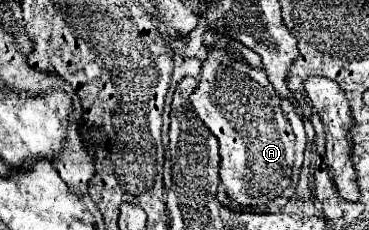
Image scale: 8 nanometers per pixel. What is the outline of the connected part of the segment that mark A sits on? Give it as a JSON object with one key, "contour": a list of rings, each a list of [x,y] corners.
{"contour":[[[206,47],[206,59],[202,61],[200,81],[190,95],[192,107],[200,121],[212,131],[212,135],[220,143],[220,181],[226,189],[226,195],[230,201],[235,201],[244,209],[252,209],[252,213],[270,211],[266,207],[268,203],[276,203],[280,193],[292,185],[292,165],[294,165],[294,133],[290,127],[290,121],[280,107],[280,97],[272,83],[268,81],[268,75],[262,69],[252,67],[246,63],[244,57],[228,51],[220,51],[218,47]]]}

